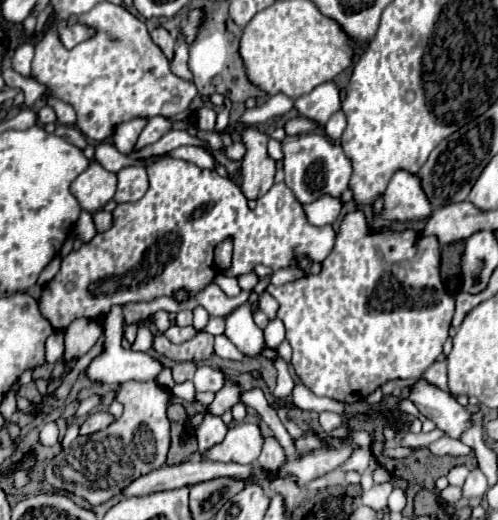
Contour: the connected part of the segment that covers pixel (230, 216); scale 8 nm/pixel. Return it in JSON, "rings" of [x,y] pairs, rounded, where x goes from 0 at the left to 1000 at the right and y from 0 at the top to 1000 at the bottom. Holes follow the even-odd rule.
{"rings":[[[327,298],[295,317],[295,337],[299,367],[271,390],[239,390],[227,402],[223,440],[195,448],[155,483],[147,479],[127,498],[118,525],[86,552],[78,571],[78,598],[106,625],[106,633],[127,637],[131,629],[139,629],[143,617],[159,610],[195,617],[211,610],[227,587],[247,590],[255,583],[347,571],[363,556],[371,556],[380,575],[388,575],[400,560],[420,552],[440,525],[456,533],[476,533],[504,525],[516,510],[536,510],[548,521],[560,521],[568,513],[584,513],[604,490],[616,490],[620,502],[645,506],[669,479],[669,437],[620,433],[604,390],[596,390],[588,367],[572,352],[552,352],[536,375],[520,379],[516,398],[504,402],[484,360],[476,360],[464,344],[444,340],[432,325],[400,325],[392,313]],[[460,456],[468,460],[464,513],[440,517],[432,510],[432,475]],[[139,544],[147,548],[143,560],[135,556]]]}

